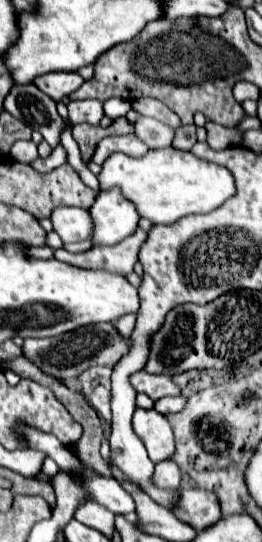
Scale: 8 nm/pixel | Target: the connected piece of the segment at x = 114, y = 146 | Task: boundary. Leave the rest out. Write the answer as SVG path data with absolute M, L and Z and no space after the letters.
M126 134L126 136L108 136L102 138L102 142L98 142L94 154L92 154L92 162L102 164L112 152L124 152L128 156L142 156L146 154L150 148L140 140L134 138L134 134Z

